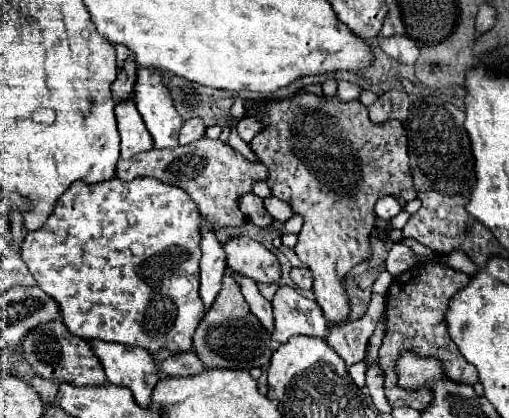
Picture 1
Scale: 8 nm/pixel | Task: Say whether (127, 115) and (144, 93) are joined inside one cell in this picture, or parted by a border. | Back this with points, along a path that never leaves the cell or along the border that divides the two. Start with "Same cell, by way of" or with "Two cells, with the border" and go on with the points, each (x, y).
Two cells, with the border (132, 98), (138, 112), (141, 114), (142, 120), (145, 122), (146, 128), (149, 130), (150, 136), (153, 138), (154, 148)

